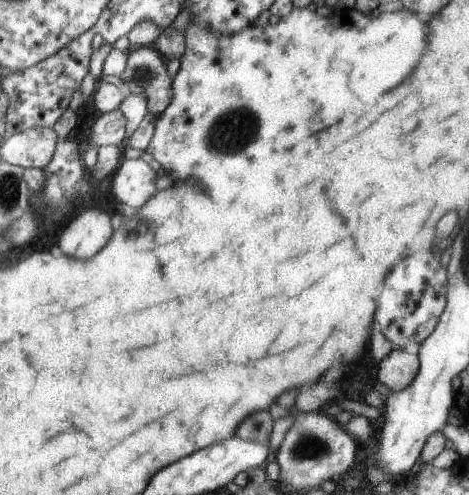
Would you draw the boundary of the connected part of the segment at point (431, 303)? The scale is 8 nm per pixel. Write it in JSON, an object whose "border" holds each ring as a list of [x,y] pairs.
{"border":[[[417,252],[397,262],[383,281],[379,307],[373,327],[391,341],[394,347],[405,348],[409,343],[423,343],[433,333],[445,309],[448,292],[448,271],[441,267],[439,257],[427,252]]]}

